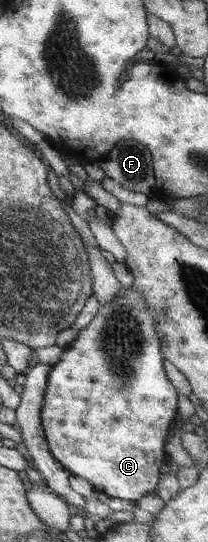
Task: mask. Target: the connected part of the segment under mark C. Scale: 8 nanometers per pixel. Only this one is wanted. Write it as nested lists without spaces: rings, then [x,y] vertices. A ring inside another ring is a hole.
[[[133,285],[100,306],[90,327],[79,331],[73,345],[52,365],[41,409],[51,455],[71,474],[88,480],[98,492],[135,503],[143,496],[155,494],[159,468],[169,460],[164,448],[169,424],[177,416],[179,396],[166,376],[157,318]]]

